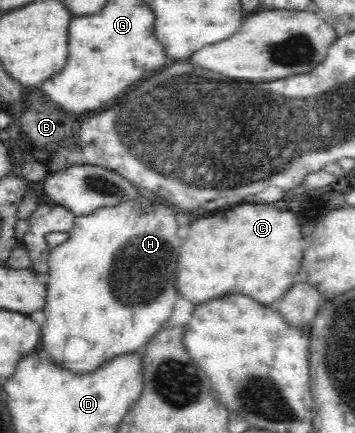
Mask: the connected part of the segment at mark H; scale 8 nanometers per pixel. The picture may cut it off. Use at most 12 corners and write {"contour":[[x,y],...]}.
{"contour":[[156,194],[49,251],[40,349],[71,372],[141,351],[178,297]]}

